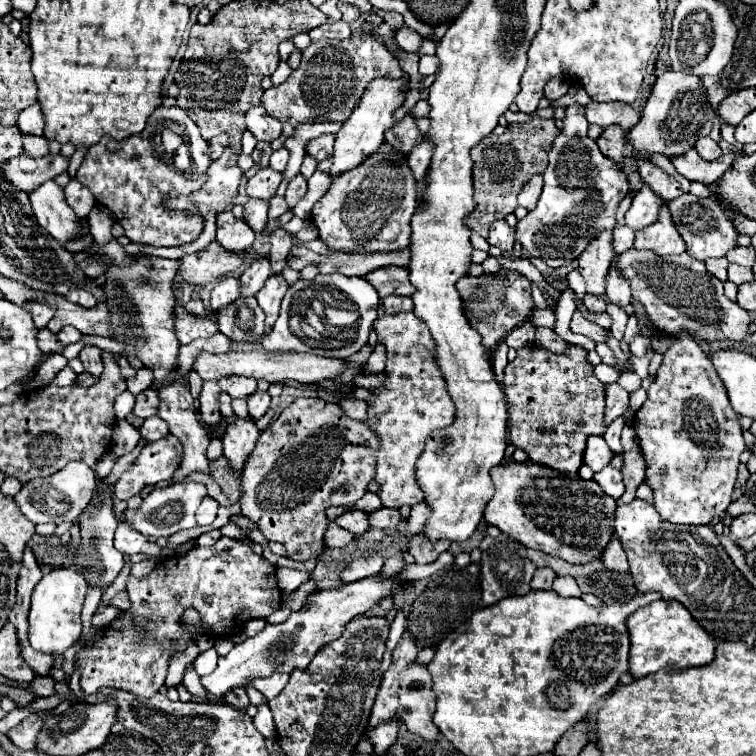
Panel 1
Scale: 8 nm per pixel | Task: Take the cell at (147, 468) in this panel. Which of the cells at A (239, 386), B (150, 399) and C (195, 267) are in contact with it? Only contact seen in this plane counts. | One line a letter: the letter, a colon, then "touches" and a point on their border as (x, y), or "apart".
A: apart
B: apart
C: apart

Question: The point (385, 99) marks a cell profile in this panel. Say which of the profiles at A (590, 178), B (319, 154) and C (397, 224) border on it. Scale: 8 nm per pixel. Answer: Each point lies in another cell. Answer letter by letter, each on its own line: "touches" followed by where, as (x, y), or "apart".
A: apart
B: touches (333, 146)
C: touches (351, 168)

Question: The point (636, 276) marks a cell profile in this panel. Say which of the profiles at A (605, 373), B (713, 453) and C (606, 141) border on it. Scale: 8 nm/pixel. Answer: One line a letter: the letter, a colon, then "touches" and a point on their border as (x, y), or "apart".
A: apart
B: touches (688, 333)
C: apart

